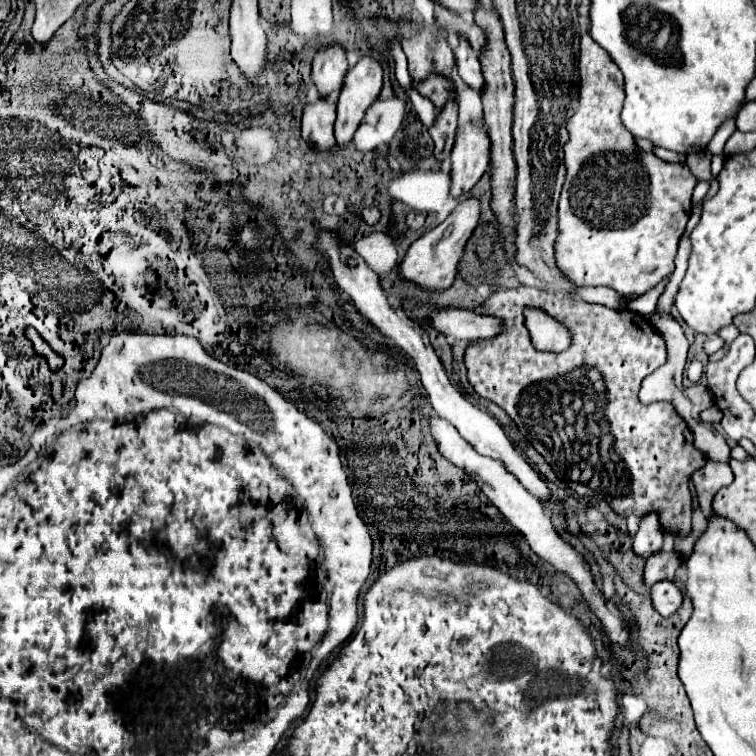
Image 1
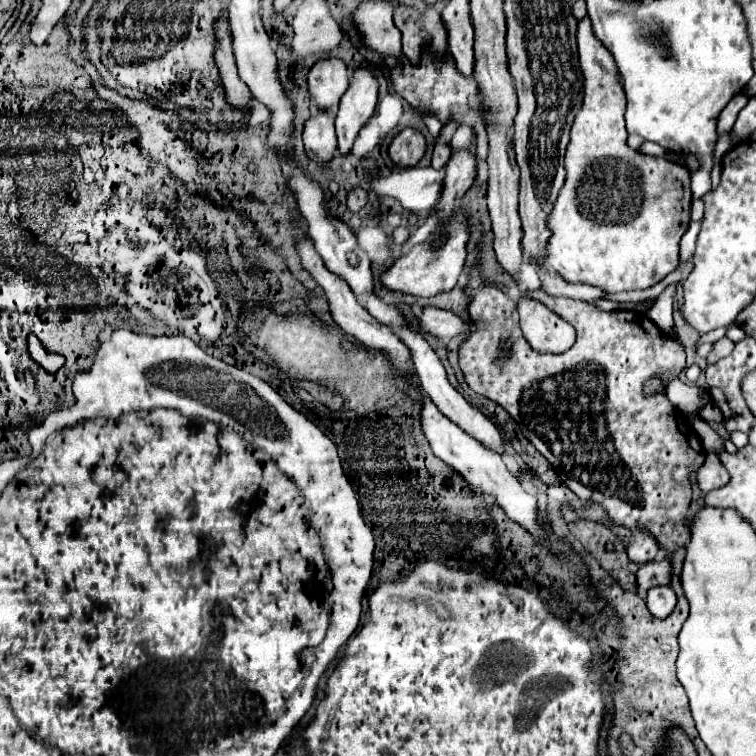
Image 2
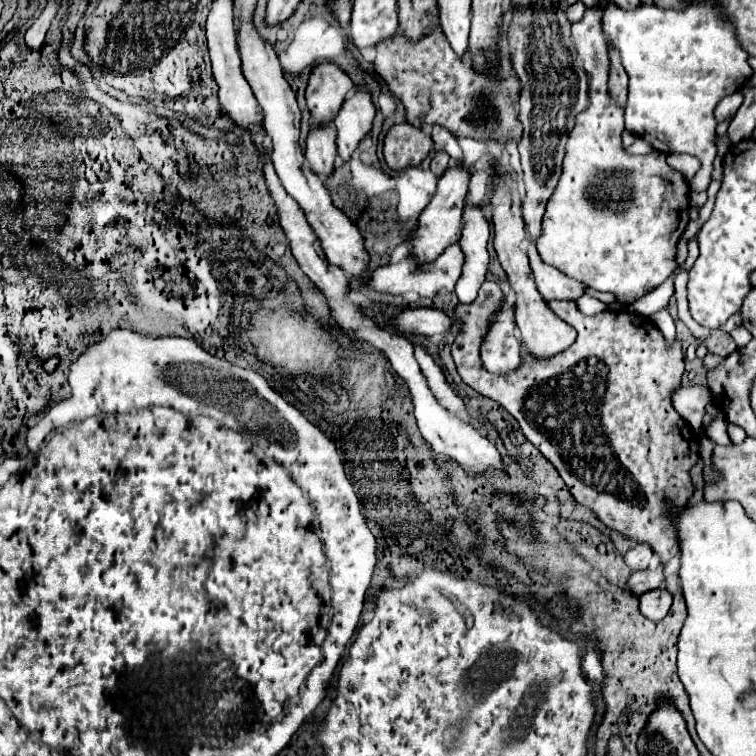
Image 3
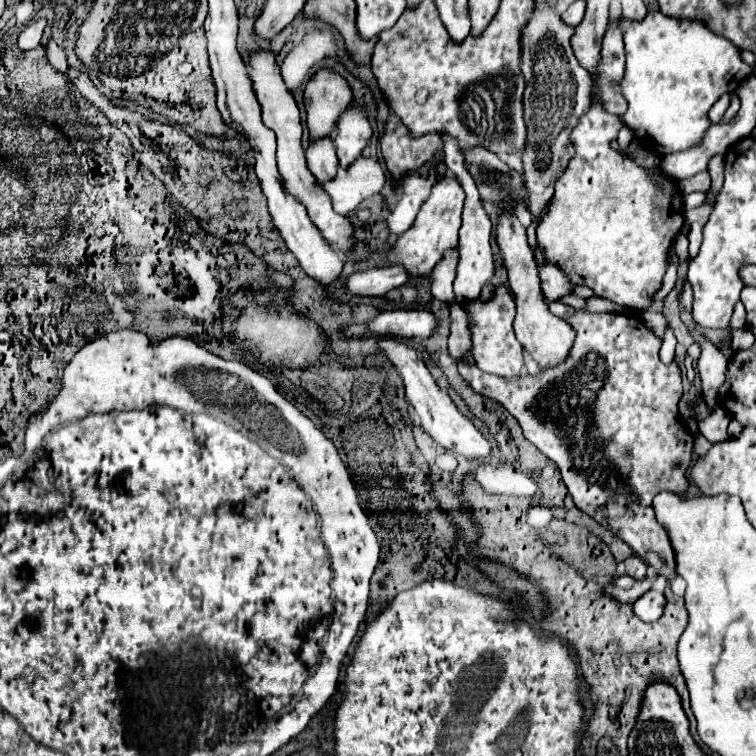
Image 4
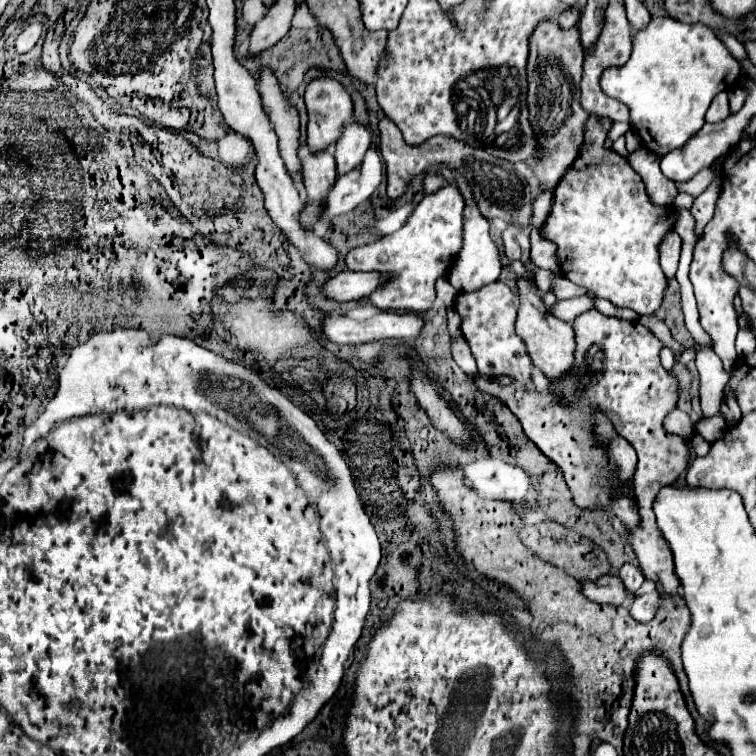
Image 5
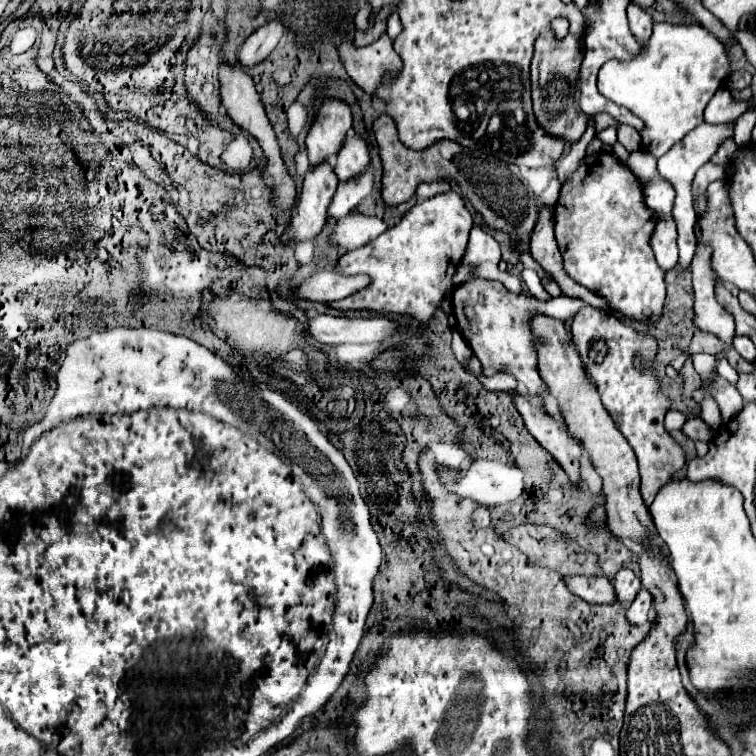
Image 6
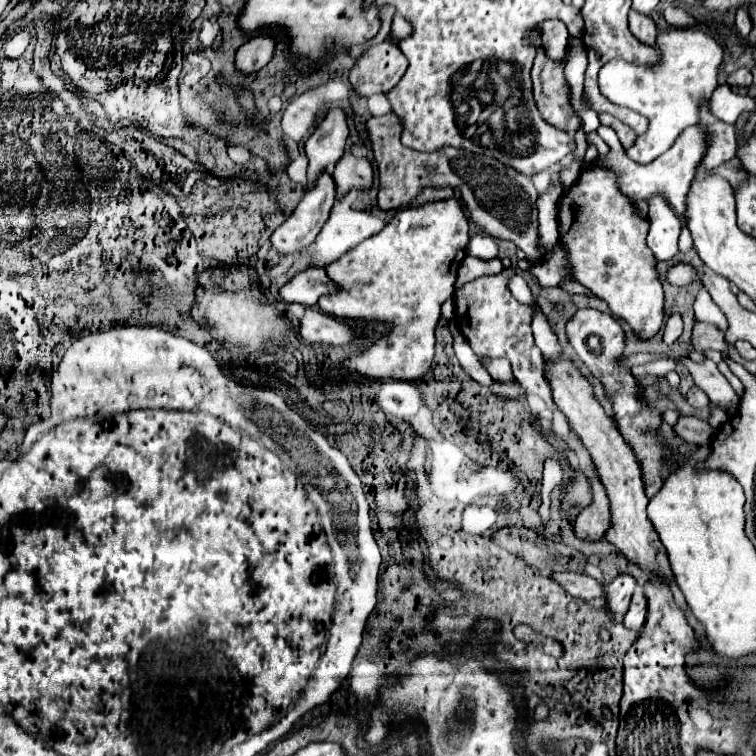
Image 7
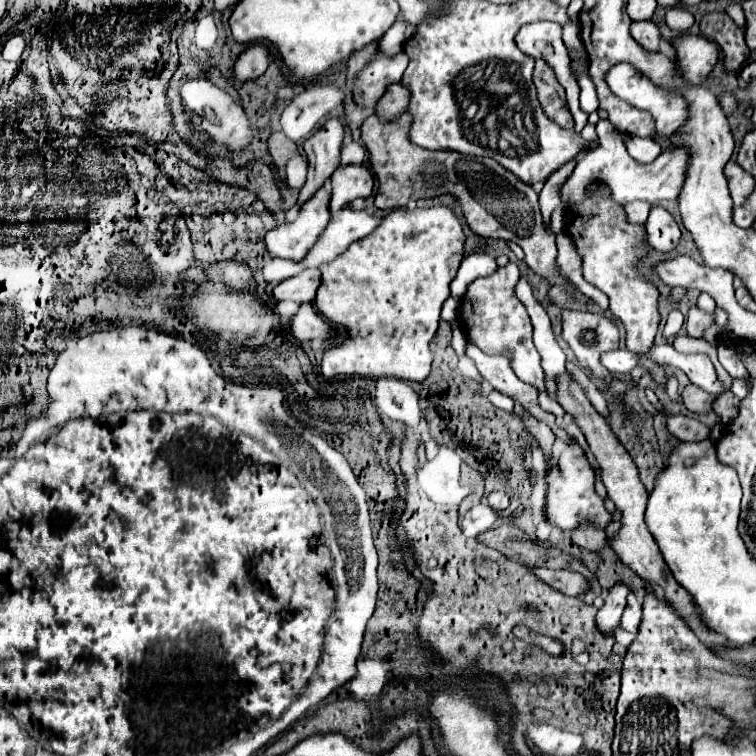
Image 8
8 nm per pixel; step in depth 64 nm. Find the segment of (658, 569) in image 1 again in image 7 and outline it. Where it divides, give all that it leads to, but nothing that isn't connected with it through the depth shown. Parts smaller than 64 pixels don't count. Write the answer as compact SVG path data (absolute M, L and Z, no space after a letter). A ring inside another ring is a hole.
M550 572L550 578L558 582L568 594L582 598L582 600L594 600L598 596L604 596L604 586L590 578L588 574L578 572Z

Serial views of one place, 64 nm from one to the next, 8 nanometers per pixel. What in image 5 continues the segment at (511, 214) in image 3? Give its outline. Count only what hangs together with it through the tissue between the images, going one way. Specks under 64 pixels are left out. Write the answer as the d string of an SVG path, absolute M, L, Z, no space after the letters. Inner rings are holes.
M508 226L502 234L504 246L506 246L506 256L510 260L522 260L526 262L530 258L530 238L516 226ZM518 278L518 288L520 288L520 310L518 310L518 320L516 320L516 332L526 342L528 354L532 356L534 366L540 368L552 384L556 384L556 380L560 382L574 368L576 342L574 342L572 324L550 316L546 312L546 306L540 302L536 294L536 288L530 286L524 278Z

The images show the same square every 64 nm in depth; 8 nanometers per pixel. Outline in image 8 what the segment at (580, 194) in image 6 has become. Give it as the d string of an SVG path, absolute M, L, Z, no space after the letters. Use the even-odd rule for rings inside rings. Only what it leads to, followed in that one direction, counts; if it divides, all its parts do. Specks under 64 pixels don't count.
M588 200L584 208L576 208L576 212L566 210L566 234L574 240L580 256L584 280L602 290L610 298L610 312L622 320L626 328L626 350L636 354L638 366L648 368L650 376L656 384L666 386L668 374L662 364L648 358L648 352L654 348L654 336L658 330L660 314L658 314L658 290L652 282L640 280L634 264L644 254L642 224L628 224L624 210L620 204L612 204L612 200L596 202Z

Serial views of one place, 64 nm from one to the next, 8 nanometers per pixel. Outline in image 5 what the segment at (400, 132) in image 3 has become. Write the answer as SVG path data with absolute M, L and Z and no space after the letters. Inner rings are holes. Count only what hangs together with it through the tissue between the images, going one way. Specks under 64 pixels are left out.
M388 118L380 120L378 130L380 130L380 154L386 162L386 176L388 176L386 194L390 200L402 198L416 176L426 174L430 168L434 168L438 164L446 164L450 170L460 172L468 180L474 200L476 200L476 206L486 220L500 218L506 224L516 224L518 228L530 226L530 222L532 222L532 192L530 192L528 184L516 176L514 164L494 158L486 150L472 148L472 146L468 146L460 140L448 138L448 136L434 136L432 140L426 140L422 146L408 146L408 144L404 144L396 124L392 124L392 120L388 120Z

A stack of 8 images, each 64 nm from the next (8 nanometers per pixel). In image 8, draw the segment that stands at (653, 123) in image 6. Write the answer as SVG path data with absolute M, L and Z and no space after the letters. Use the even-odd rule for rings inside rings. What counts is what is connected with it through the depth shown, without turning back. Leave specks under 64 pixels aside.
M684 36L674 40L682 74L692 84L704 84L718 58L718 48L704 36ZM618 64L618 66L614 66L608 71L606 75L606 80L608 80L608 84L610 84L610 88L612 88L612 92L616 94L616 96L620 96L620 98L624 98L626 102L630 102L632 106L636 106L636 108L642 108L642 110L648 110L648 112L652 112L652 116L654 116L654 120L656 120L656 128L658 128L658 132L660 134L672 134L678 126L682 126L684 122L686 122L686 102L684 102L684 98L678 94L678 92L672 92L672 90L660 90L660 88L656 88L648 78L644 78L644 76L640 76L638 72L636 72L636 68L632 68L630 64ZM630 136L626 138L626 150L636 162L650 164L660 154L660 144L656 140L650 140L650 138Z

